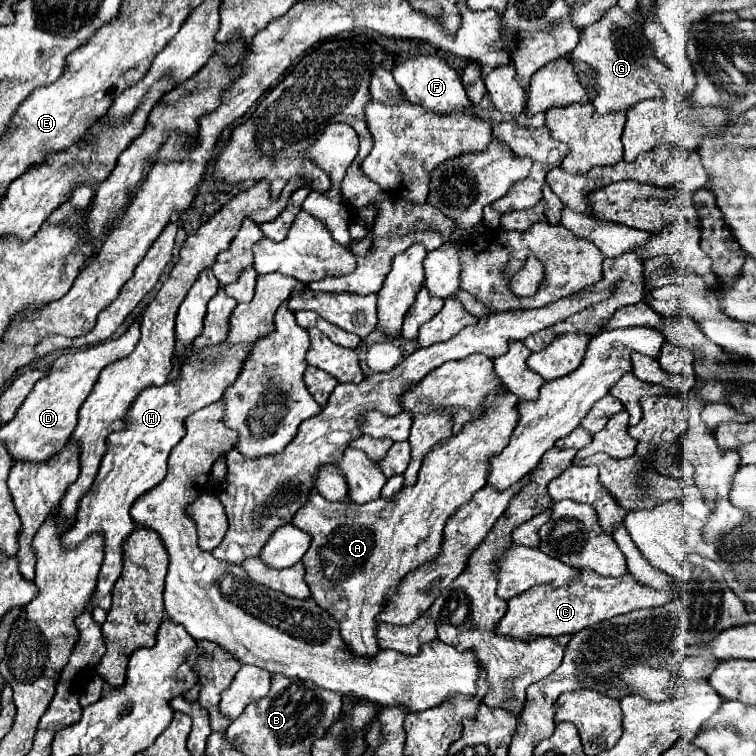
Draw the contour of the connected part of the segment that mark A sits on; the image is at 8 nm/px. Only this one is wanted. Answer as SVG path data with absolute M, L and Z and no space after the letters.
M512 392L502 396L486 396L480 418L468 422L464 430L450 436L446 442L436 444L422 460L418 482L414 486L402 488L396 500L378 498L368 504L342 504L324 500L318 492L312 492L306 506L294 514L292 524L312 536L312 544L302 558L306 564L306 582L310 586L312 598L320 608L328 610L338 620L340 634L352 654L374 656L380 650L376 644L376 616L382 612L384 602L396 592L396 586L408 572L416 570L430 558L436 558L442 544L444 524L456 512L456 508L470 502L472 494L486 486L488 460L506 448L508 438L516 428L516 404L518 400Z

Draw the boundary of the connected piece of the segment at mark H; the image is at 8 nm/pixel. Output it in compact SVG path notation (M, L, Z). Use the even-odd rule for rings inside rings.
M266 274L258 276L256 284L256 296L248 304L238 304L234 308L234 314L230 318L230 334L226 342L214 348L204 348L200 354L194 354L194 350L188 350L188 356L184 360L184 366L180 370L180 380L168 382L164 386L150 386L132 404L128 410L128 426L120 432L114 432L108 438L108 452L104 454L104 460L98 468L96 480L92 482L92 488L86 492L86 496L78 504L76 512L76 526L68 530L62 538L64 546L70 548L72 544L80 544L84 538L88 538L92 532L102 532L106 536L106 558L98 576L98 588L92 596L92 606L100 602L106 594L112 592L120 572L122 572L122 546L128 540L130 532L136 528L130 518L130 508L134 500L152 490L156 484L160 484L166 476L166 460L170 456L170 450L184 438L186 418L212 404L218 402L224 394L224 388L228 384L234 384L236 376L240 374L240 368L244 366L244 360L248 356L248 348L264 336L270 334L274 328L274 314L280 304L296 292L296 288L306 288L308 284L300 284L298 280L286 278L282 274Z

